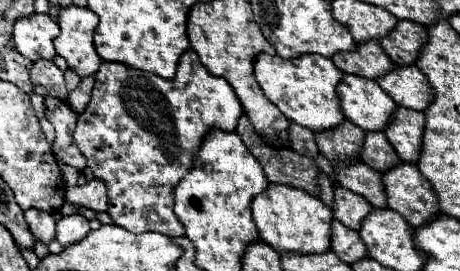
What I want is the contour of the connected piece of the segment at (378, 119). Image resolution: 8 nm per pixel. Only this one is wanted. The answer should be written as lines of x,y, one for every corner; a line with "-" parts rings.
346,74
338,86
346,118
364,132
382,132
398,104
378,86
376,80

